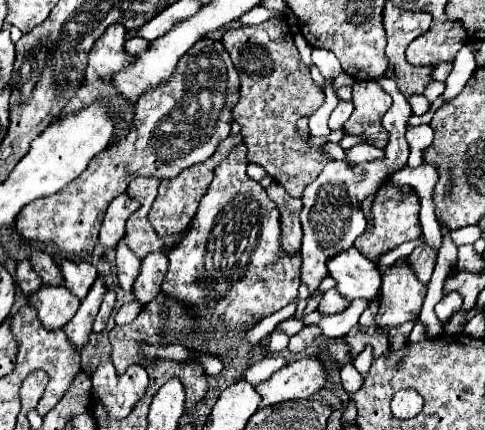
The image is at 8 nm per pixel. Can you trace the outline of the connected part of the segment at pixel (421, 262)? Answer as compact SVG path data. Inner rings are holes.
M423 242L421 246L417 246L411 256L409 256L409 264L413 266L417 278L421 278L421 282L429 282L433 268L437 264L437 250L433 250L433 246L429 246L427 242Z

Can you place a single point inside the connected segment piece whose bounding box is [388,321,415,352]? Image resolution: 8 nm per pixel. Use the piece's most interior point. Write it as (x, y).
(397, 337)

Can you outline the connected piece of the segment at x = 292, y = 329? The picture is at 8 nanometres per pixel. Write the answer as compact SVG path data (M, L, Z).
M295 316L279 324L279 328L281 328L285 334L289 334L289 336L295 336L295 334L297 334L297 332L299 332L303 326L305 326L303 318L295 318Z

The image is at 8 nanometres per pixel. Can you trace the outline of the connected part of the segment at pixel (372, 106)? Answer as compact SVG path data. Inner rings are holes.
M361 80L353 84L353 104L355 110L343 128L351 134L365 134L369 144L385 148L389 132L381 126L381 116L389 110L391 96L375 80Z

